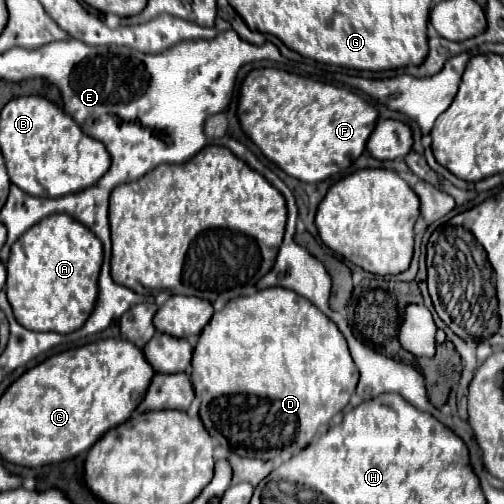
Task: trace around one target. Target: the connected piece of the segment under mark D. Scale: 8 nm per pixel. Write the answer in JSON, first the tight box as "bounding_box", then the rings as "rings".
{"bounding_box":[191,286,359,460],"rings":[[[273,286],[273,288],[267,288],[267,290],[259,290],[253,296],[229,300],[223,310],[215,312],[213,318],[209,320],[209,324],[199,334],[197,346],[193,348],[191,366],[193,366],[191,380],[193,380],[195,396],[201,398],[199,418],[201,418],[203,426],[207,428],[207,432],[211,434],[213,442],[217,446],[227,448],[233,454],[247,456],[247,458],[259,458],[259,460],[273,460],[275,456],[281,456],[281,454],[301,452],[301,448],[305,448],[313,440],[313,436],[319,430],[319,426],[327,424],[337,412],[341,412],[347,406],[349,396],[355,392],[355,386],[357,386],[357,380],[359,380],[357,366],[355,366],[355,362],[353,362],[353,358],[349,354],[347,342],[345,342],[343,334],[339,332],[339,328],[323,312],[319,312],[315,306],[311,306],[309,300],[305,300],[303,296],[299,296],[299,294],[291,292],[291,290],[285,290],[281,286]]]}

